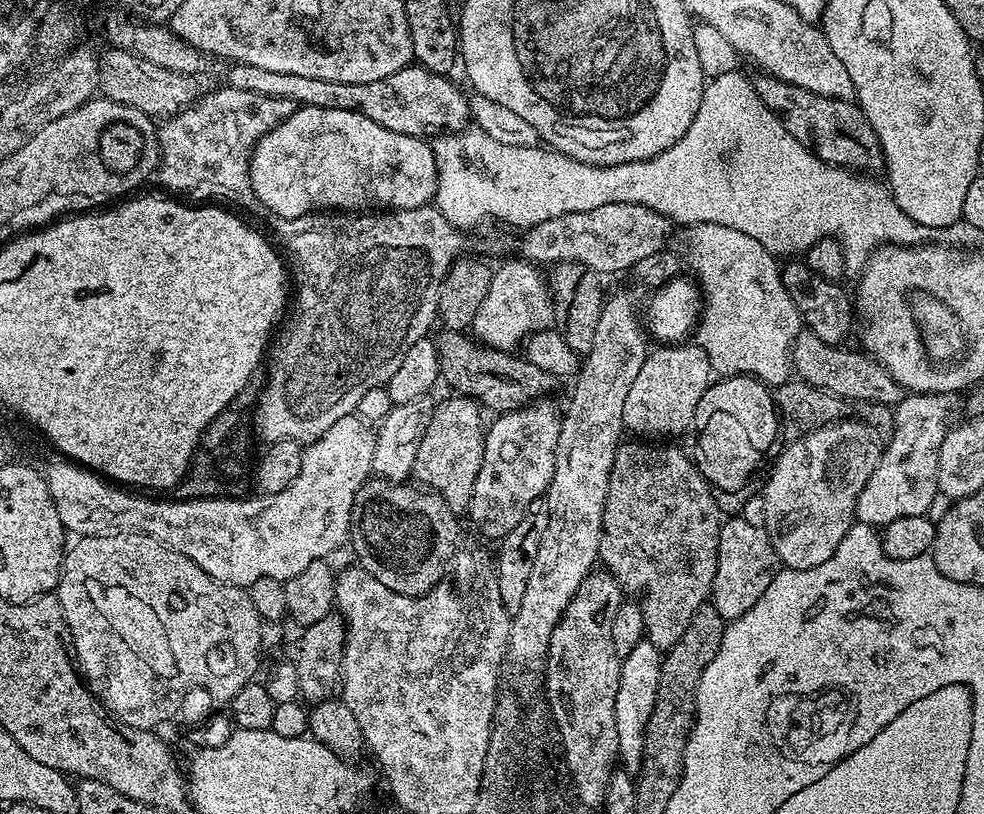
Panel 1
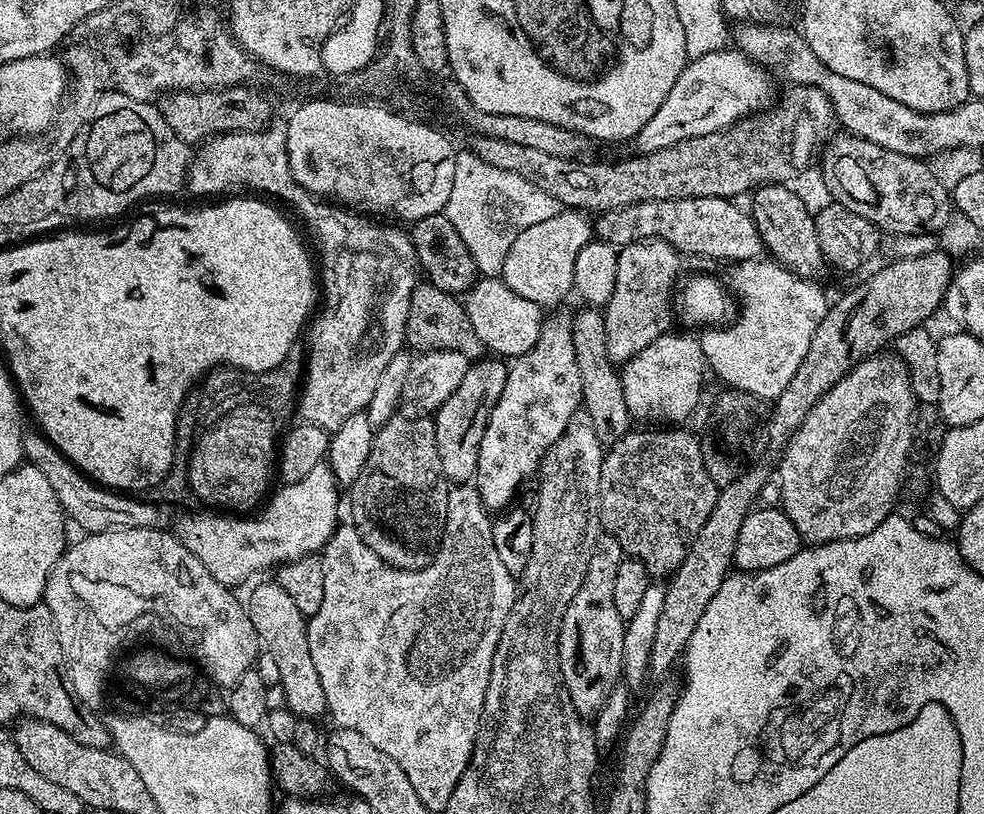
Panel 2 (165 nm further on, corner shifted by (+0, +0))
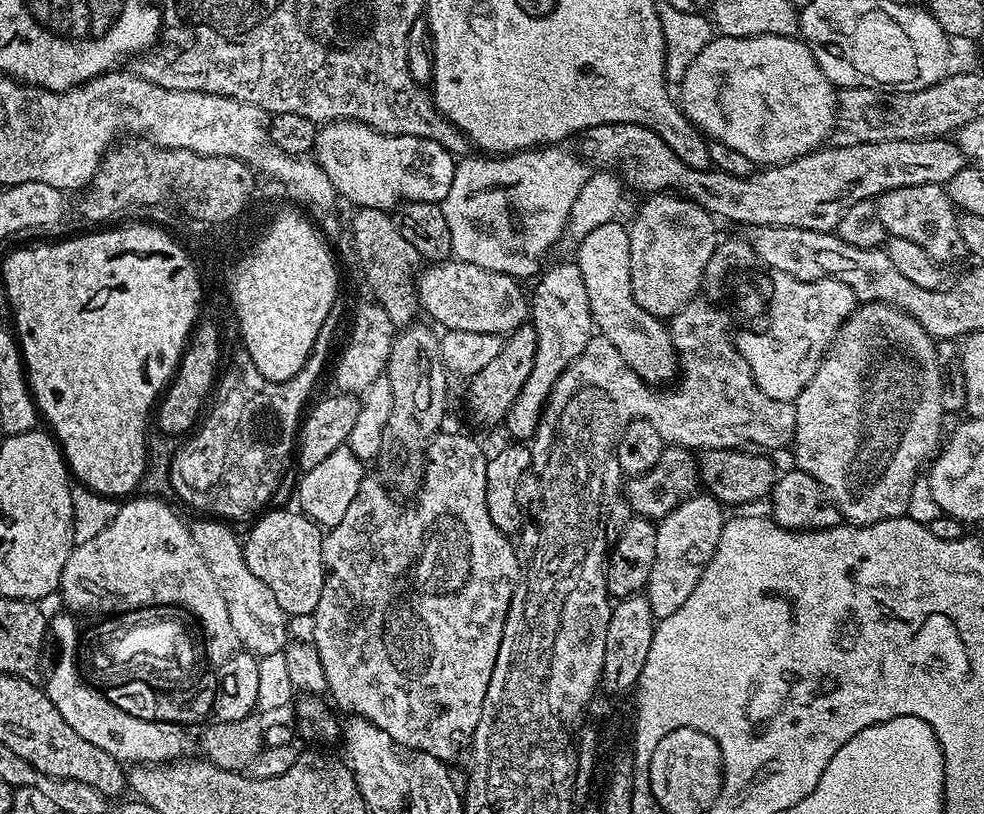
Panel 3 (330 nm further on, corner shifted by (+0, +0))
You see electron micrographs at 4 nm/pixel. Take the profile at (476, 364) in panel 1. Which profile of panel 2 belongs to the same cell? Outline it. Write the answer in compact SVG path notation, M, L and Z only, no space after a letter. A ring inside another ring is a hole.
M427 282L417 283L414 294L410 294L410 314L406 314L404 343L416 354L454 350L458 354L466 354L469 362L481 359L486 352L478 334L474 334L474 326L470 326L463 303L453 293L438 290L438 286Z

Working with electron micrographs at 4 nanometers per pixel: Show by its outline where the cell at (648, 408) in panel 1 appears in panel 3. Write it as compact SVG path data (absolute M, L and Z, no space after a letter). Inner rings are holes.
M615 220L603 226L598 226L595 230L590 230L586 237L577 243L578 256L575 257L574 261L579 266L584 280L593 325L597 328L597 331L614 344L623 360L643 380L651 384L659 384L658 382L666 382L677 375L678 353L673 344L671 329L659 317L650 314L634 301L633 288L630 286L628 228L620 223L621 221Z

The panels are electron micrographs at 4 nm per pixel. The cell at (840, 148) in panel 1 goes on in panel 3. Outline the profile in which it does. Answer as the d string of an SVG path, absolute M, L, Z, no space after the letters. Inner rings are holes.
M923 184L890 190L875 197L874 201L877 216L889 237L907 238L910 242L922 246L922 250L926 250L941 266L949 266L948 264L954 263L955 260L965 259L962 234L958 230L958 209L941 185Z

